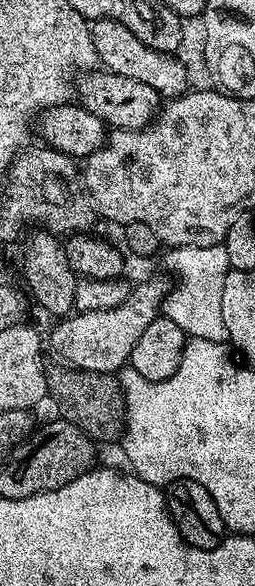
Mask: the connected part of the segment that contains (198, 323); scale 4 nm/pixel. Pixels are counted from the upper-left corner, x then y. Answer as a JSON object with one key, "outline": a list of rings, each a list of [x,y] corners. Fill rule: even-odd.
{"outline":[[[222,243],[211,247],[185,248],[176,246],[166,252],[164,257],[166,265],[179,279],[175,287],[168,290],[162,302],[164,316],[178,324],[194,340],[203,338],[211,339],[212,342],[226,342],[228,333],[223,320],[223,289],[230,271],[230,260],[225,245]]]}

